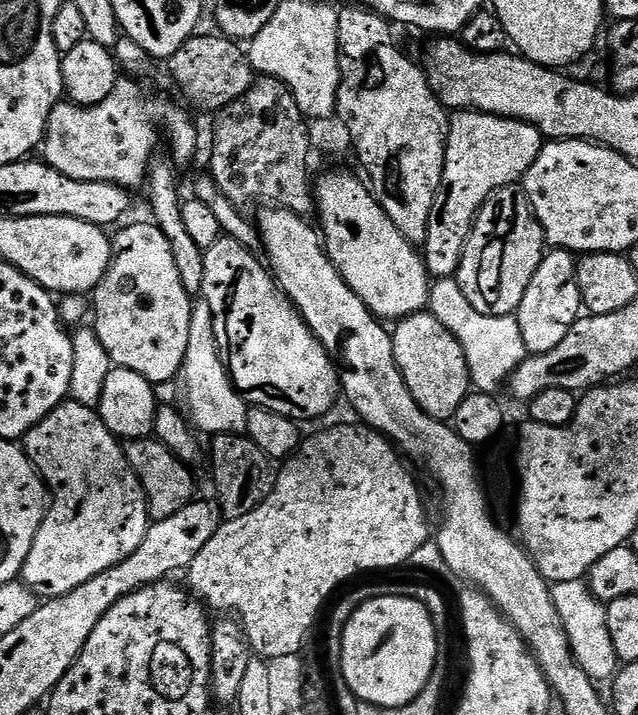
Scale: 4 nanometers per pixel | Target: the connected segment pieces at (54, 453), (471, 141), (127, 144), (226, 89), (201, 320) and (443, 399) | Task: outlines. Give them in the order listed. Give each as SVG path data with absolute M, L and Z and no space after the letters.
M71 402L59 404L49 416L42 418L42 422L38 422L28 431L28 435L23 437L22 447L27 452L28 459L32 461L32 465L40 473L40 477L44 479L44 483L48 485L50 493L48 512L44 516L44 521L38 530L38 534L34 538L34 546L30 546L30 554L26 554L26 562L24 563L22 580L23 583L27 584L30 591L41 598L70 594L70 590L78 590L78 586L82 586L82 582L90 582L90 578L102 574L102 570L110 570L110 566L118 566L118 562L130 558L130 554L134 554L134 550L138 550L138 546L142 546L142 538L146 538L150 523L148 519L148 498L144 495L144 487L140 485L140 480L130 466L127 451L122 447L121 441L117 436L102 422L97 409L87 408L81 404Z
M471 110L457 111L451 117L442 182L434 198L434 210L430 210L430 226L426 230L426 242L422 246L424 265L428 268L429 277L455 277L456 271L460 269L468 236L476 225L476 215L480 212L480 207L488 201L490 194L508 184L523 181L524 175L530 170L530 166L534 166L545 143L546 138L539 130L521 120Z
M132 78L117 79L110 98L103 100L98 107L82 108L71 102L56 104L44 132L44 163L66 174L66 178L116 184L129 190L143 189L149 165L157 155L156 147L160 144L156 116L160 116L172 135L171 159L180 166L190 163L200 144L195 122L188 120L187 114L172 104L152 105L151 98L136 84L139 83Z
M222 34L216 36L192 36L178 48L177 54L166 62L173 80L182 89L189 104L202 112L219 113L246 94L256 81L256 73L248 60L245 49L234 40Z
M200 314L193 315L192 340L186 342L186 358L178 380L179 383L184 383L184 400L188 403L187 415L201 433L202 431L208 432L207 434L247 433L249 405L236 391L236 385L228 374L226 361L220 355L220 347L216 343L214 322L205 315L204 317Z
M428 310L395 321L390 335L398 370L402 370L402 378L410 394L414 394L414 402L434 419L451 421L470 391L467 358L458 338Z

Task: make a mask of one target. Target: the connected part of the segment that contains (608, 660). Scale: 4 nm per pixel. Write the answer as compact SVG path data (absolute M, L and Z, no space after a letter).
M584 580L558 583L551 589L575 660L592 680L611 681L619 669L620 661L614 650L613 638L610 637L609 624L606 622L607 605L593 595Z

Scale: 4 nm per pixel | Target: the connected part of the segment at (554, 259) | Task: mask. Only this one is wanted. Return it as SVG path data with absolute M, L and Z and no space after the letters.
M552 248L545 251L538 270L534 270L534 278L530 278L530 286L526 286L526 294L522 294L522 302L514 314L528 354L537 356L546 354L546 350L554 350L554 346L558 346L558 342L570 334L574 322L580 319L582 305L577 263L577 257L565 248Z

